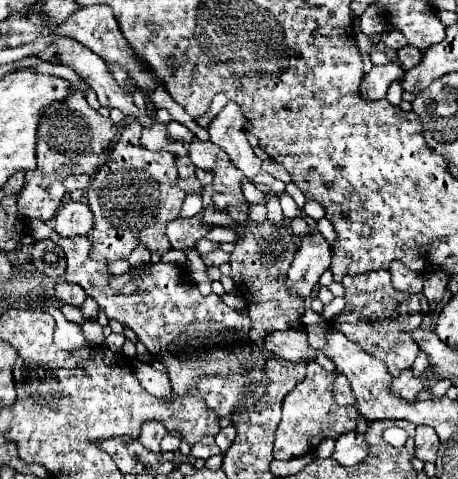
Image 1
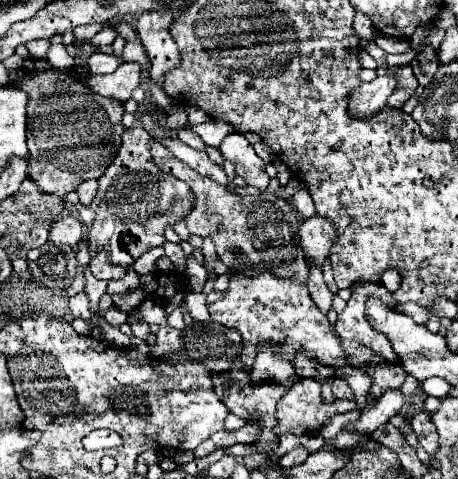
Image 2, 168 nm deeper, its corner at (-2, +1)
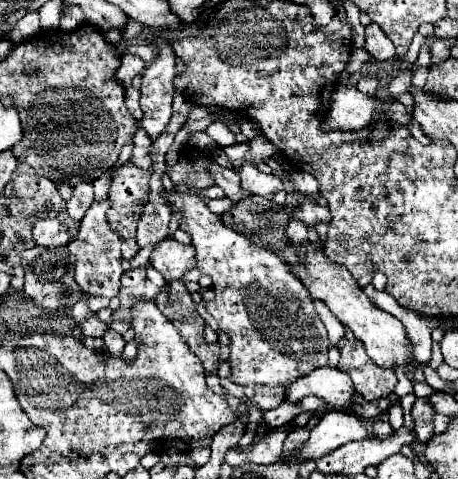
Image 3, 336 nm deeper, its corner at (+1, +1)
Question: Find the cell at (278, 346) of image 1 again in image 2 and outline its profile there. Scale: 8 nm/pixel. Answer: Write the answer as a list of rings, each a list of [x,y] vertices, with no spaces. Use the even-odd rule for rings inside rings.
[[[296,350],[292,366],[300,378],[318,378],[320,382],[324,382],[328,376],[334,376],[334,370],[330,366],[316,362],[316,358],[308,358],[304,350]]]

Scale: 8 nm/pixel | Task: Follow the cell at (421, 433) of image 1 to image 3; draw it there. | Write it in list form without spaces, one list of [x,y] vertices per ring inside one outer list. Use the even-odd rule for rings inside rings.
[[[417,398],[411,410],[413,422],[415,422],[415,432],[417,432],[417,440],[419,442],[429,442],[429,438],[433,436],[433,414],[435,408],[427,398]]]

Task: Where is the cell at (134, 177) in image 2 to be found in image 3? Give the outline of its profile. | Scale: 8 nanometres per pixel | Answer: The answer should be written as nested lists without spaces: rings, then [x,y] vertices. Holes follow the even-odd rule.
[[[127,162],[111,178],[109,198],[113,200],[113,206],[107,212],[107,220],[113,232],[121,238],[123,258],[127,260],[131,260],[139,250],[135,242],[135,228],[143,206],[149,200],[149,176],[151,172]]]

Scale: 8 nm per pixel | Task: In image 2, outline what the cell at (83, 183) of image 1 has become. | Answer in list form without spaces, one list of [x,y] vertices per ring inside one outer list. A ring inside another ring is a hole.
[[[86,180],[82,182],[78,188],[76,188],[78,196],[80,196],[80,202],[82,204],[88,204],[94,196],[96,196],[96,180]]]

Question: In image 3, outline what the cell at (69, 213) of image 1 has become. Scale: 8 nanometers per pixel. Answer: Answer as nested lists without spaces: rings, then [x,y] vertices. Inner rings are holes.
[[[57,218],[35,222],[31,232],[33,232],[33,240],[41,246],[63,246],[71,240],[67,228]]]

